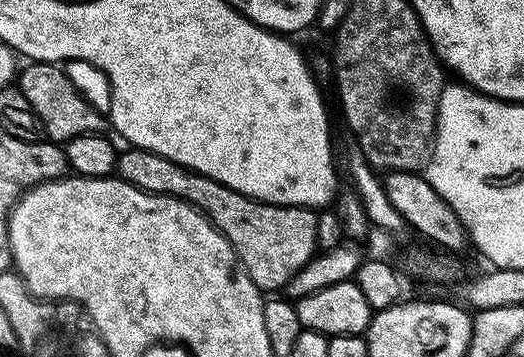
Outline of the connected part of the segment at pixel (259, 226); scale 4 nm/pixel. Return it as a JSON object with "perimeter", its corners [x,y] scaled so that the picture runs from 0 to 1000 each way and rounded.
{"perimeter":[[[235,415],[225,434],[221,485],[231,504],[279,541],[336,552],[370,577],[410,641],[431,661],[462,751],[496,812],[544,812],[550,782],[557,782],[573,748],[588,739],[607,697],[607,613],[597,585],[485,563],[479,552],[458,546],[458,535],[443,535],[443,524],[427,524],[427,513],[412,513],[412,501],[365,485],[349,462],[338,462],[328,445],[281,417]]]}

